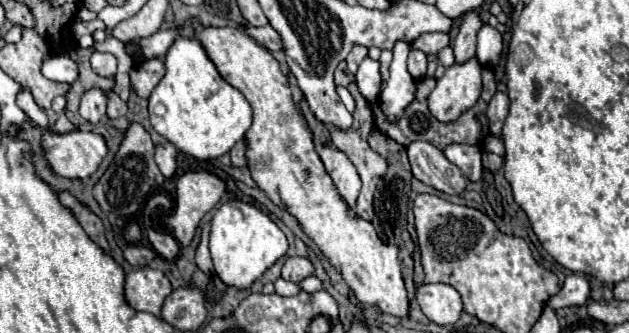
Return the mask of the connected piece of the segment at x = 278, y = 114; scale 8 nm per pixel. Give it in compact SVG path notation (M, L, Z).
M194 21L194 31L196 31L196 39L204 45L208 57L214 61L220 75L230 85L240 89L244 93L244 97L248 99L248 103L252 105L254 119L252 119L250 129L244 135L244 141L246 141L248 171L250 171L252 179L256 181L256 185L276 205L282 203L282 207L298 219L302 231L320 247L320 251L330 261L330 265L334 269L338 269L344 283L348 285L348 289L354 293L354 297L360 303L374 305L380 311L396 315L396 317L408 315L408 297L406 297L406 289L404 289L404 281L402 281L402 273L400 273L398 247L396 245L384 245L382 239L378 237L374 225L370 221L354 215L352 209L346 205L346 201L340 197L336 185L332 183L332 177L324 169L324 163L320 161L320 157L314 149L312 131L310 131L310 127L306 125L306 119L302 117L302 113L296 109L296 105L292 101L288 79L280 71L278 61L270 55L268 49L260 47L252 37L244 35L244 31L238 29L238 27L214 29L214 27L202 27L198 21Z

